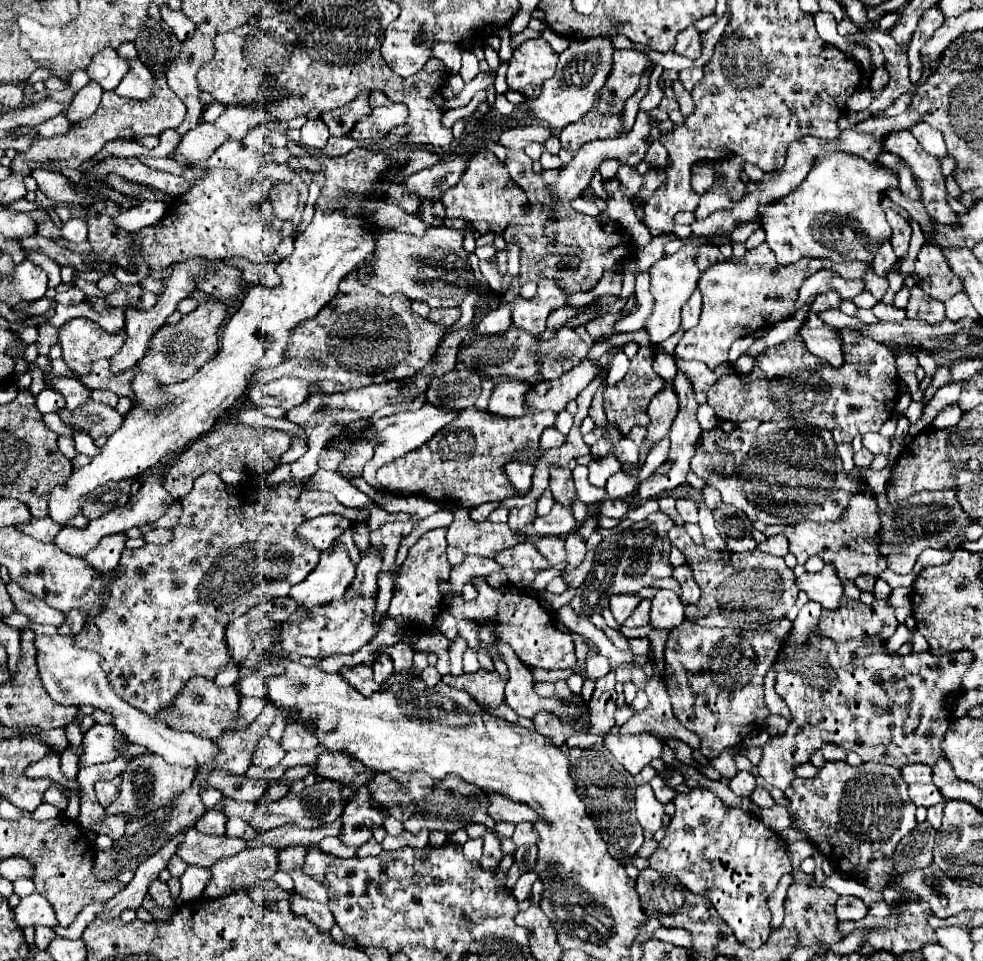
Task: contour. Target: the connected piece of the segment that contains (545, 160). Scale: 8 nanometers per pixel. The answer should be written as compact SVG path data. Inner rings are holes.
M543 151L543 155L541 155L539 161L541 161L543 169L559 169L563 165L563 161L559 159L559 155L553 155L549 151Z

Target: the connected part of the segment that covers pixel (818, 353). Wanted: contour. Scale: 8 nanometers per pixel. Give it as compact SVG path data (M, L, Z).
M809 311L809 319L799 329L799 339L815 357L825 359L833 367L839 367L843 363L841 339L837 335L837 329L825 325L817 313Z

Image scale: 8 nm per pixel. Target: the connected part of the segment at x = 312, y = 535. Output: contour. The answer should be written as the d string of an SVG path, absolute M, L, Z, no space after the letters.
M327 513L305 521L301 527L297 527L295 535L301 543L311 543L311 547L321 551L327 549L329 543L335 541L347 527L349 527L347 517L337 513Z

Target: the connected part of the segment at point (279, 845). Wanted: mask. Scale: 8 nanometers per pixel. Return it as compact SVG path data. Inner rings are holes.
M337 819L335 823L327 825L327 827L321 827L321 829L299 829L297 825L285 825L285 827L279 827L279 829L273 829L273 831L267 831L263 833L263 839L265 843L273 845L275 849L285 849L289 845L303 845L303 843L319 843L323 837L327 835L333 835L337 837L339 835L339 829L341 829L341 819Z

